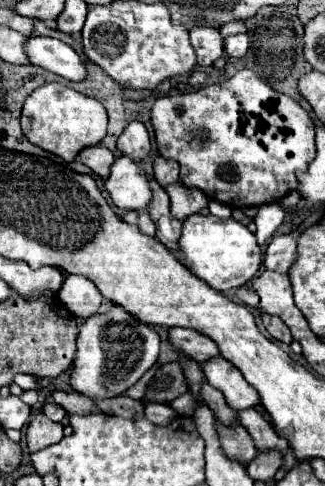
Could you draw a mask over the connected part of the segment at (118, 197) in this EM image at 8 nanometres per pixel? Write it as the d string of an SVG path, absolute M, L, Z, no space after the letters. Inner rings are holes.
M122 155L112 163L110 177L106 179L106 191L116 207L126 211L140 211L146 209L152 191L148 187L146 175L142 167L138 167L130 157Z

